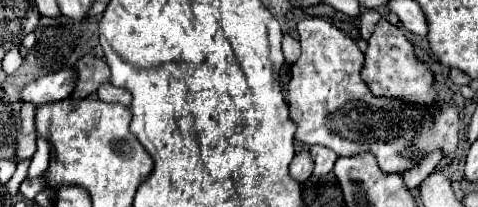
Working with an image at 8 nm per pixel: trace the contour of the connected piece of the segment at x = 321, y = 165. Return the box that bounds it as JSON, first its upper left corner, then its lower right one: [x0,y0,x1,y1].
[309,145,337,177]

